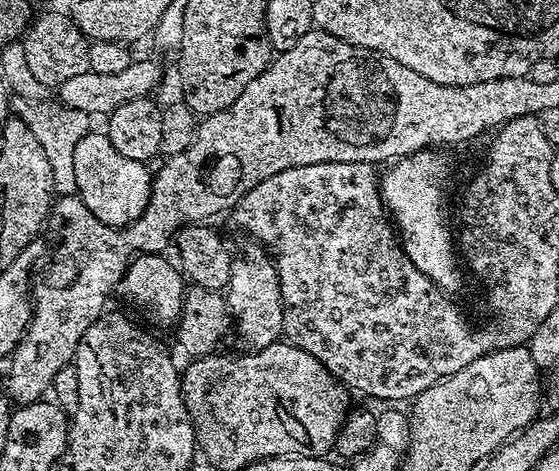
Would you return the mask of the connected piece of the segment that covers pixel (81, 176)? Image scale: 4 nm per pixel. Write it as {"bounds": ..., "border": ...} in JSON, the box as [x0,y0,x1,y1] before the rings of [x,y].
{"bounds":[73,130,152,227],"border":[[[91,130],[76,145],[73,168],[76,173],[77,197],[90,210],[92,217],[104,221],[104,225],[128,227],[144,213],[150,200],[152,171],[149,171],[146,163],[132,161],[132,157],[116,153],[112,141],[101,130]]]}

